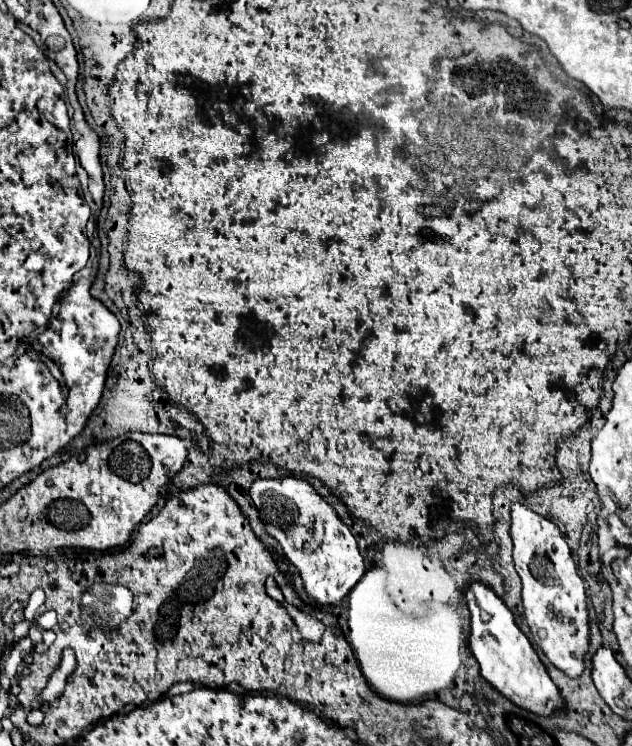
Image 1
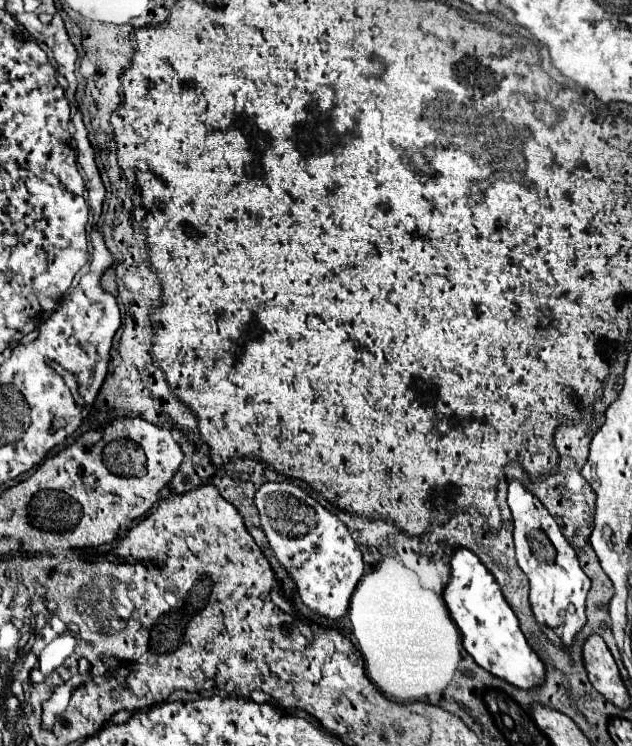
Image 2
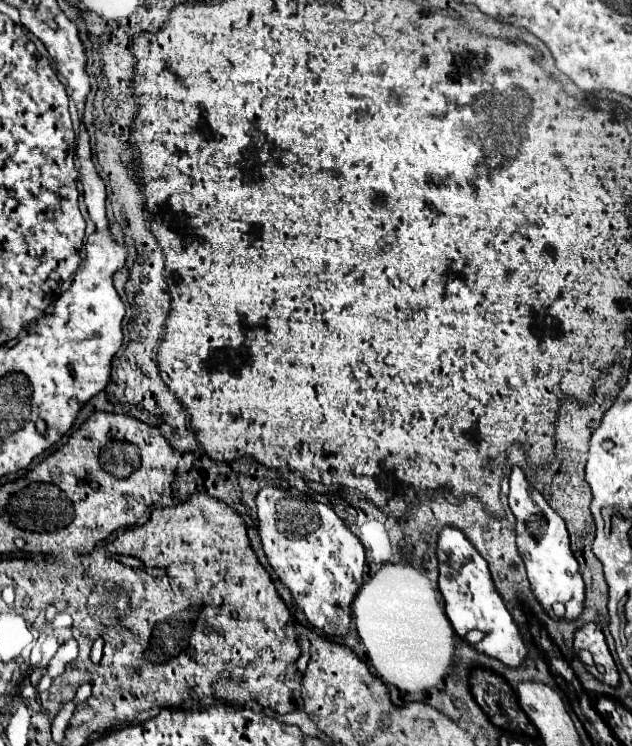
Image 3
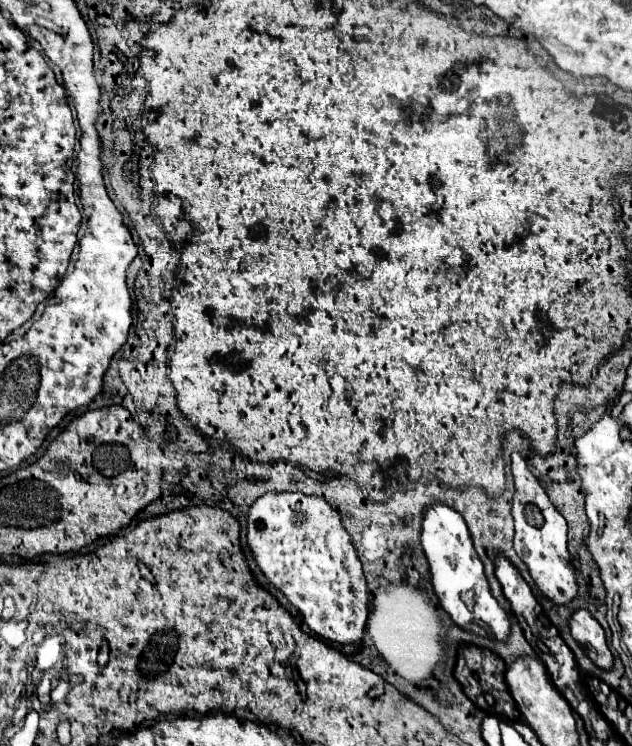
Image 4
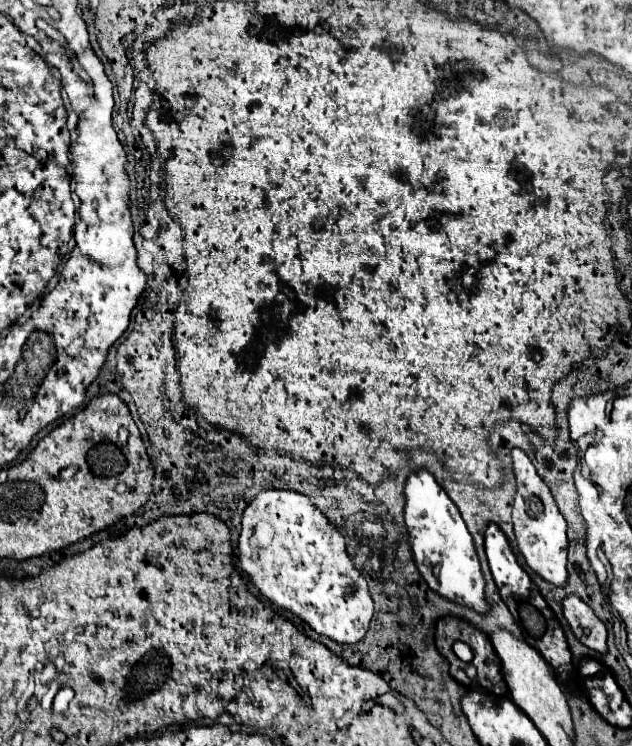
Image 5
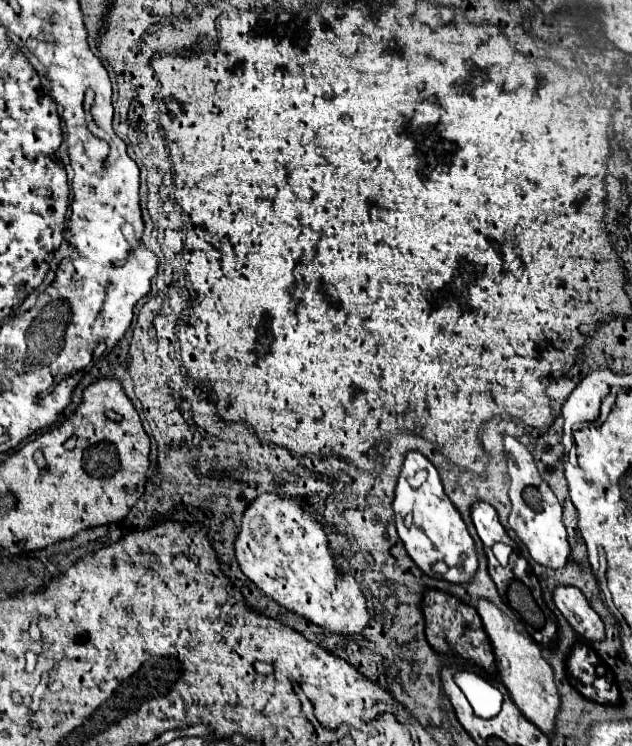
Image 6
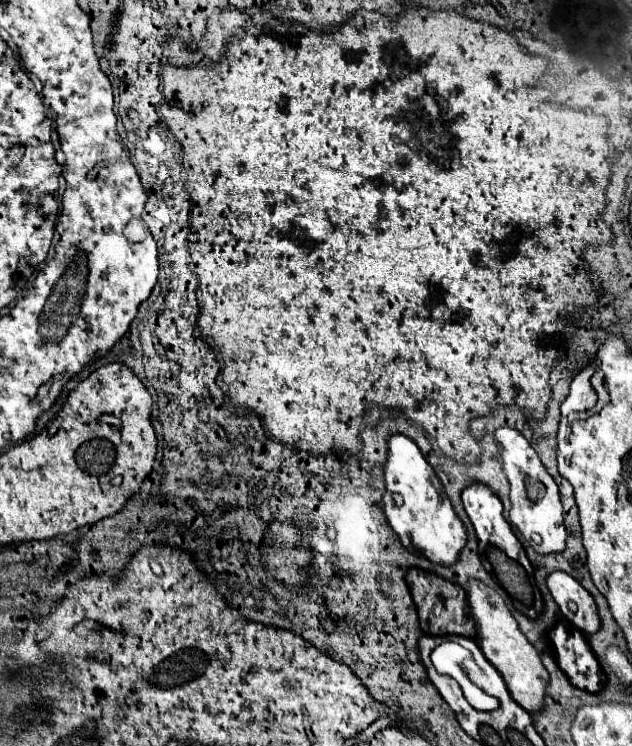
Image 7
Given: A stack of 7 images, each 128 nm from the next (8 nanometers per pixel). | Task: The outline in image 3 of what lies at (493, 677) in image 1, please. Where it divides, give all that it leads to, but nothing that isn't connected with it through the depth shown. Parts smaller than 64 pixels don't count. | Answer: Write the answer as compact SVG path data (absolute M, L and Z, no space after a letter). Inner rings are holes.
M444 526L438 534L438 546L436 546L436 556L438 556L438 568L440 568L440 592L446 602L446 614L460 638L464 638L470 630L482 630L486 636L474 646L476 650L494 656L502 660L508 666L520 666L526 658L526 648L520 638L518 626L514 624L510 612L506 610L500 594L494 588L494 582L490 578L490 570L486 560L478 554L478 550L468 542L462 530L456 526ZM454 572L456 578L450 580L448 574Z

